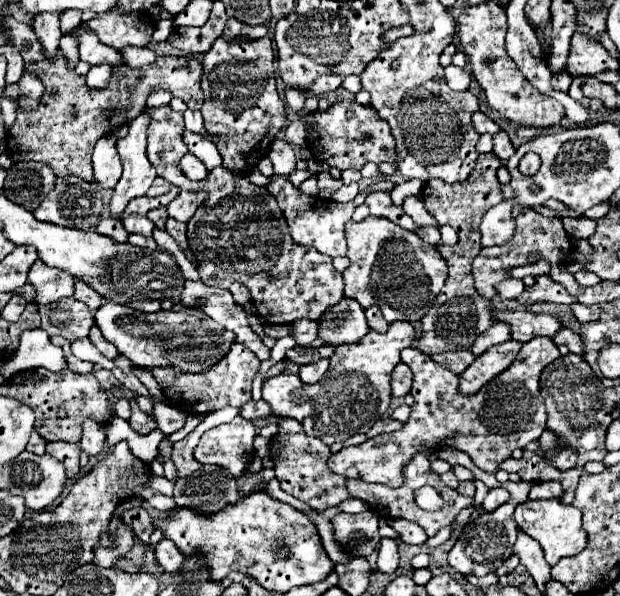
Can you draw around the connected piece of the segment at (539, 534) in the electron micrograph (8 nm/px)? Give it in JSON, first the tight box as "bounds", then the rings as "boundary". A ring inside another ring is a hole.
{"bounds":[515,499,587,565],"boundary":[[[547,499],[547,501],[525,501],[517,505],[515,509],[515,523],[523,533],[533,537],[543,553],[549,565],[557,565],[563,557],[573,557],[581,553],[587,545],[587,533],[581,527],[581,511],[573,505],[563,505],[559,499]]]}

